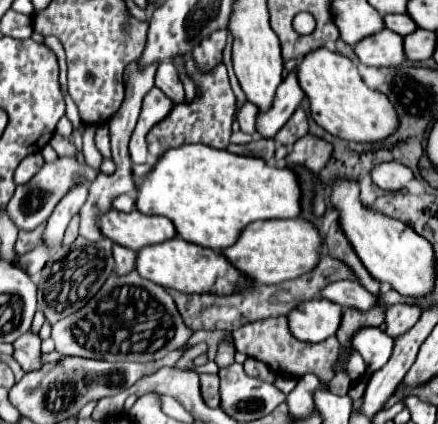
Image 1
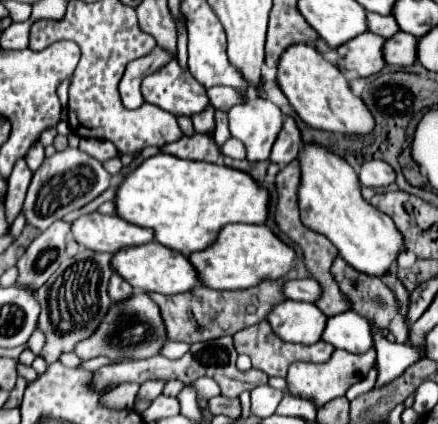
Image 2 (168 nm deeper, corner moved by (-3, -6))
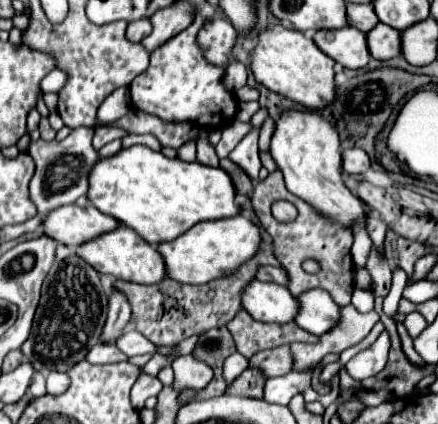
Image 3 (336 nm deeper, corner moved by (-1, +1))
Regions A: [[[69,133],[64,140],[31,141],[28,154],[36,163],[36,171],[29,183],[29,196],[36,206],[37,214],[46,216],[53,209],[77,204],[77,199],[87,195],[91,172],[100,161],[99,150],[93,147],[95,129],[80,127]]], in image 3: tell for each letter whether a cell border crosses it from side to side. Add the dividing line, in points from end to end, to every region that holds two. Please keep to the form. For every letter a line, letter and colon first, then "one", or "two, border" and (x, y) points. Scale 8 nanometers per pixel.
A: one

